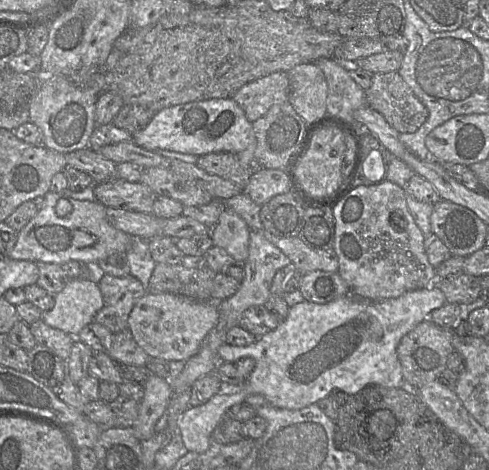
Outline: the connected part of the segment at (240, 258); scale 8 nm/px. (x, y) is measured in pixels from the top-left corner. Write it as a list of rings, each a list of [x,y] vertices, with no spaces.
[[[226,207],[211,229],[213,245],[225,249],[235,259],[235,264],[243,265],[248,257],[250,230],[237,213]]]

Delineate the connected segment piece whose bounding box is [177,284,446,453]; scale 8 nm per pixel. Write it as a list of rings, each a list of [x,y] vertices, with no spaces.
[[[436,285],[407,291],[396,298],[370,301],[354,295],[345,295],[328,303],[309,301],[297,303],[289,308],[287,317],[278,326],[257,338],[247,346],[233,346],[223,343],[218,356],[221,361],[235,363],[244,357],[255,360],[255,367],[245,380],[239,392],[227,394],[219,392],[199,406],[189,406],[179,417],[178,428],[182,441],[190,452],[204,453],[214,441],[214,432],[222,423],[228,410],[244,402],[250,395],[259,394],[275,407],[298,410],[318,403],[328,397],[333,390],[355,394],[368,385],[384,387],[406,387],[402,367],[397,355],[397,347],[407,333],[429,317],[429,313],[446,304],[443,292]]]

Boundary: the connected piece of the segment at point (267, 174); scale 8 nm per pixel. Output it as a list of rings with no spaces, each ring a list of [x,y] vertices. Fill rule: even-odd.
[[[257,167],[243,192],[255,203],[262,206],[270,198],[289,190],[289,180],[284,169]]]

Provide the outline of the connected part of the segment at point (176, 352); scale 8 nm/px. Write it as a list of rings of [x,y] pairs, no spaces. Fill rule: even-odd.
[[[146,293],[131,310],[127,319],[127,330],[150,357],[167,361],[187,361],[198,353],[218,318],[217,302],[196,301],[173,293]]]

